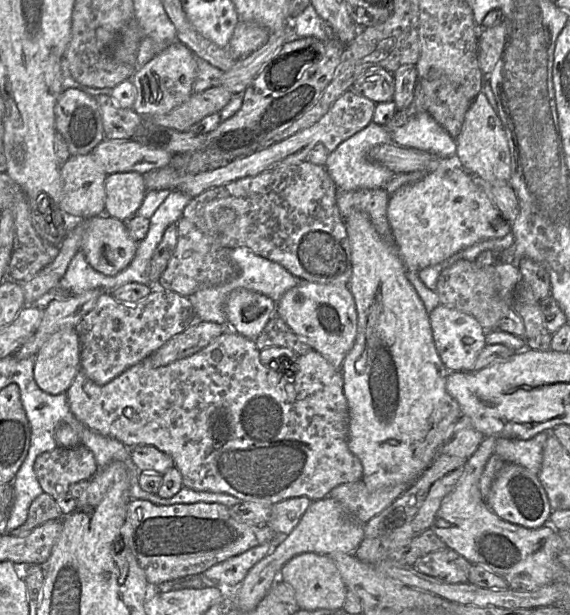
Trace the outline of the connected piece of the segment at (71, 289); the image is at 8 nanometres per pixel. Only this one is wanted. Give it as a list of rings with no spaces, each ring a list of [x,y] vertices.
[[[79,250],[60,280],[59,288],[66,294],[75,295],[94,289],[111,293],[114,289],[125,285],[125,283],[121,285],[112,283],[115,280],[113,277],[94,270],[86,261],[84,253]]]

